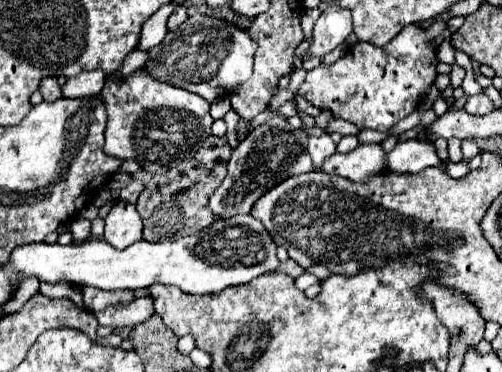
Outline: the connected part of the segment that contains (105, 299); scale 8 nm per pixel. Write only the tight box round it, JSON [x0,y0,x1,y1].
[83,287,135,313]

